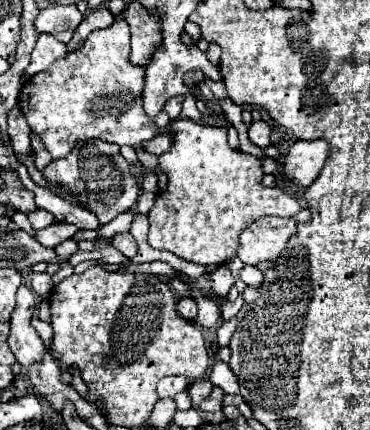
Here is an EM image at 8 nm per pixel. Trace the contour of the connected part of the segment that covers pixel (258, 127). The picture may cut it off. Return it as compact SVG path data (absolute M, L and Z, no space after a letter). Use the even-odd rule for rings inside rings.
M257 121L249 127L249 139L251 139L251 143L255 143L261 149L267 149L273 145L271 143L271 129L265 121Z

